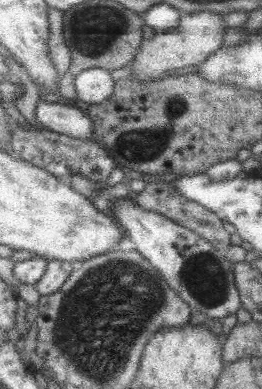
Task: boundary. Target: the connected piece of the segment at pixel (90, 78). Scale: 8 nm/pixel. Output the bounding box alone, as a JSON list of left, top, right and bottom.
[74,67,116,105]

